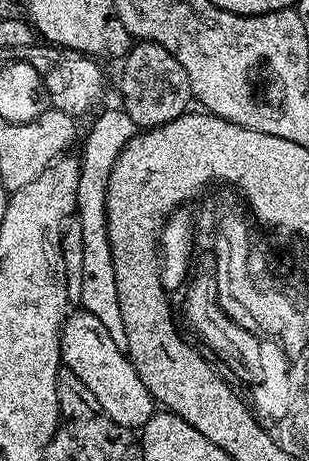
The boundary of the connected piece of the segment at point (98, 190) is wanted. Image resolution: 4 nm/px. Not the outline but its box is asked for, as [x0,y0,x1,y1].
[76,107,139,352]

